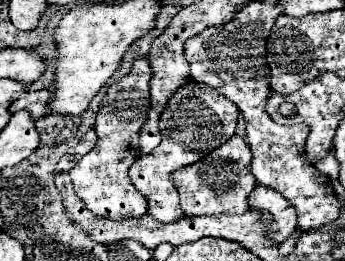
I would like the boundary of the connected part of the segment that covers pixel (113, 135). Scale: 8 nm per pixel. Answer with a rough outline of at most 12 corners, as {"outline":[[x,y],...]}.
{"outline":[[149,60],[107,88],[97,144],[69,172],[93,214],[141,218],[127,178],[149,112]]}

